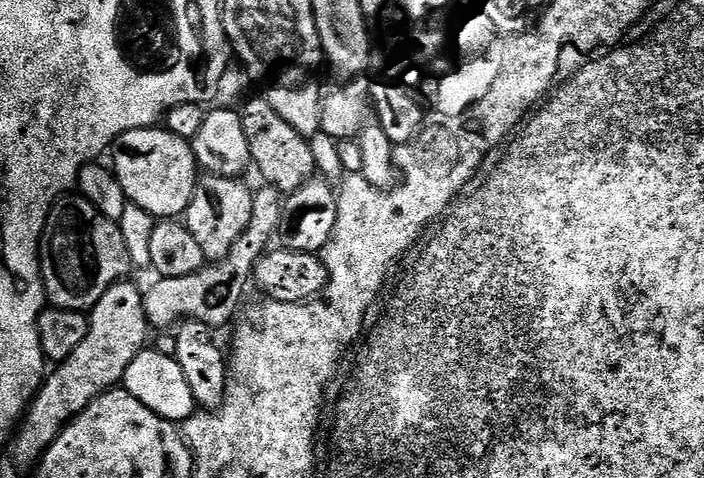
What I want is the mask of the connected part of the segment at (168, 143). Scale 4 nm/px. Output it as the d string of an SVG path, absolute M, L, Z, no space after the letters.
M153 126L151 128L135 128L124 132L116 139L116 143L110 149L110 167L115 172L122 190L129 201L137 204L142 210L146 210L155 218L180 218L188 211L190 198L196 189L198 179L198 165L196 156L192 152L189 141L178 138L167 127Z

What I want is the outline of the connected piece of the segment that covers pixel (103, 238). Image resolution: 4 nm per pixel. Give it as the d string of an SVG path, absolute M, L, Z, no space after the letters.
M79 194L65 195L52 205L40 236L40 277L44 279L44 295L51 307L87 313L111 284L119 284L127 277L124 275L128 270L126 242L117 221L106 218Z

